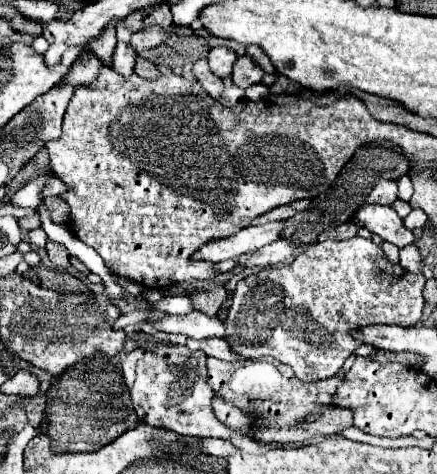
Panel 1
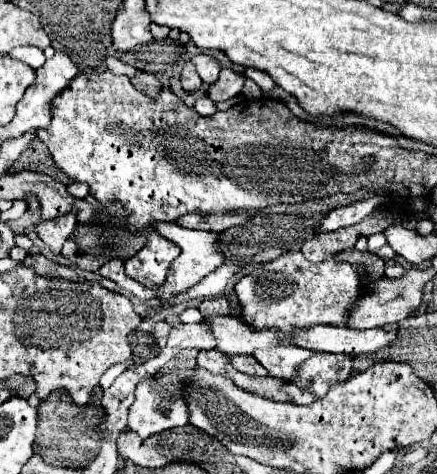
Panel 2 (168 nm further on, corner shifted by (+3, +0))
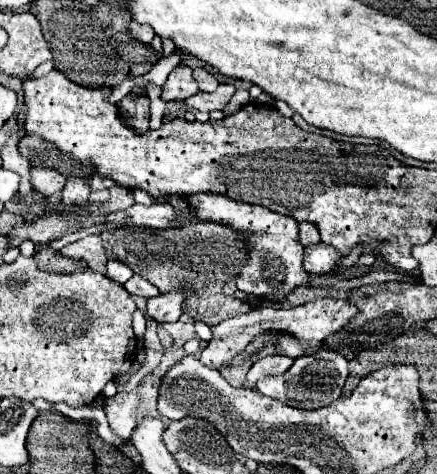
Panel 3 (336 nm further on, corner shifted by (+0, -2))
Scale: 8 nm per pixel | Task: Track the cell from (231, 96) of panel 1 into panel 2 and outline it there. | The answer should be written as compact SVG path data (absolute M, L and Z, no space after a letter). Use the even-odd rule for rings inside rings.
M202 94L197 98L194 108L202 116L211 116L216 112L216 103Z

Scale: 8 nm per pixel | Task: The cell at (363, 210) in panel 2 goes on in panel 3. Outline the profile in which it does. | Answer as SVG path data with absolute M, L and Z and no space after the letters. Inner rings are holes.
M301 222L299 224L299 240L301 240L301 244L311 246L311 244L319 244L321 242L321 236L319 236L319 230L313 224Z

